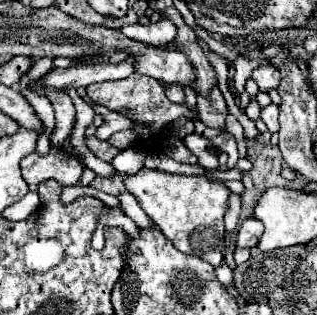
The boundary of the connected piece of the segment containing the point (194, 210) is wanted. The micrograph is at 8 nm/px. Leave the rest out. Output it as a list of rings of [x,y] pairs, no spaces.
[[[141,168],[135,176],[129,178],[123,178],[121,174],[115,174],[113,178],[97,176],[89,186],[113,196],[117,196],[119,192],[131,192],[137,198],[139,206],[147,212],[147,216],[159,226],[159,230],[173,242],[179,252],[199,256],[213,266],[219,266],[223,262],[223,216],[229,208],[231,194],[231,190],[223,182],[209,180],[207,176],[185,176]]]

